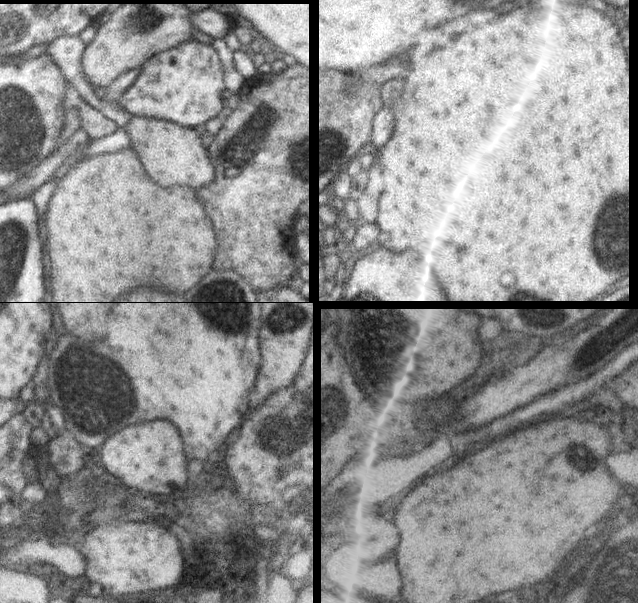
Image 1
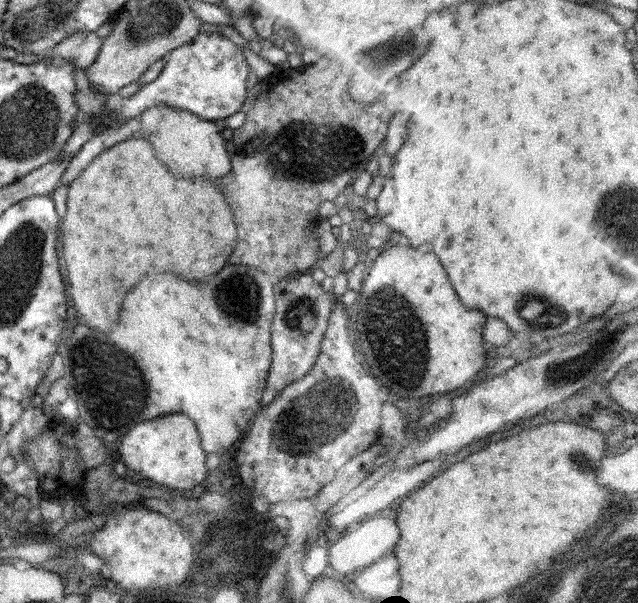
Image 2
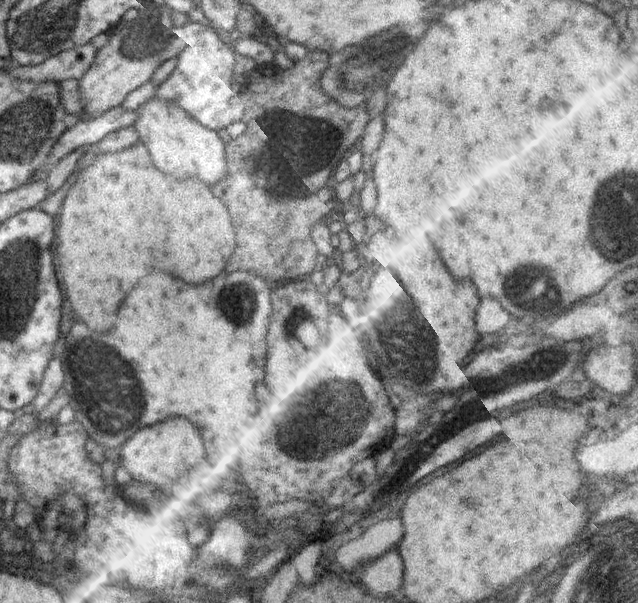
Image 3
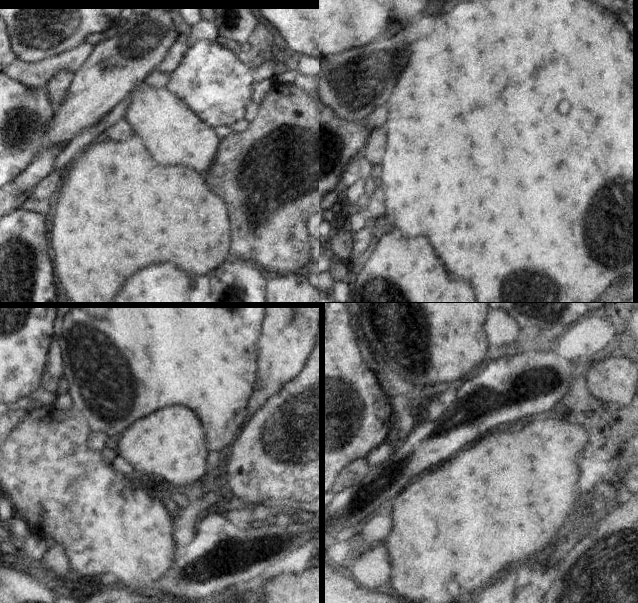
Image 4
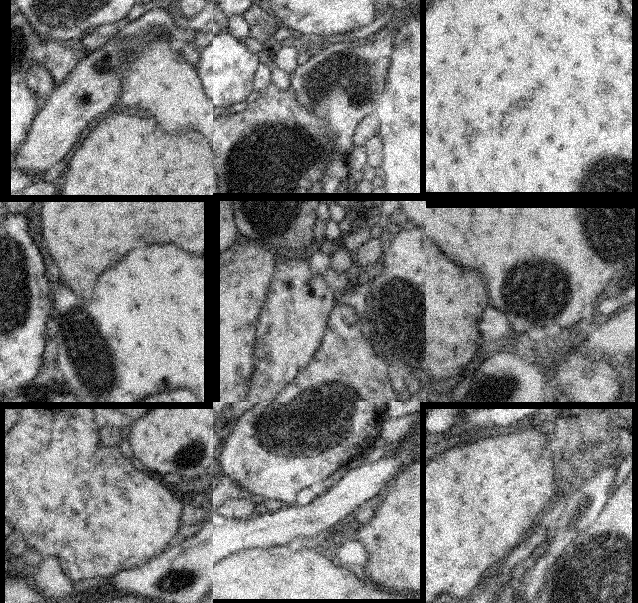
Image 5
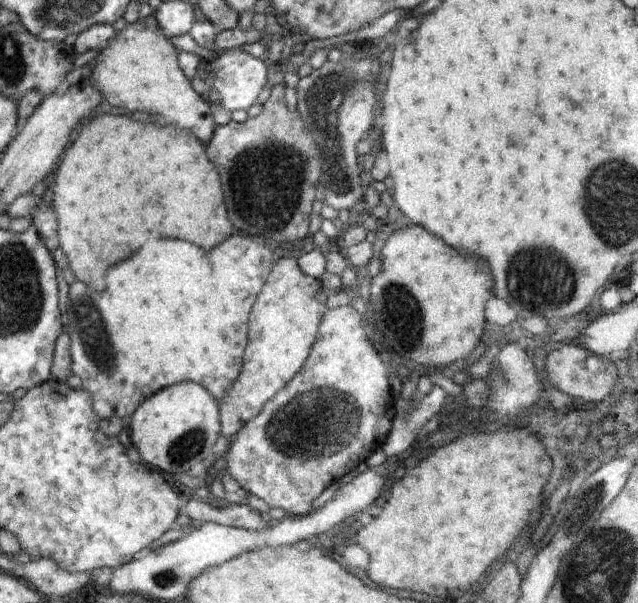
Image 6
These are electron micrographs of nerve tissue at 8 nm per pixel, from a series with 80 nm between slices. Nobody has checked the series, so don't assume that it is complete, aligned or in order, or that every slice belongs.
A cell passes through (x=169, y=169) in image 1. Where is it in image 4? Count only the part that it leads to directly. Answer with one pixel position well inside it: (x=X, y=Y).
(x=177, y=135)

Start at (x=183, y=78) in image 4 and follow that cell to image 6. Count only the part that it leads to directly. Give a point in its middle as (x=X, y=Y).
(x=233, y=81)

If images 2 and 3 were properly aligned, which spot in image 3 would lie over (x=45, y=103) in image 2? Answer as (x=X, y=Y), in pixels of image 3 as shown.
(x=42, y=112)

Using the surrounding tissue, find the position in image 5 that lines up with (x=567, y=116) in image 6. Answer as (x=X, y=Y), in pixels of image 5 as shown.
(x=560, y=106)

